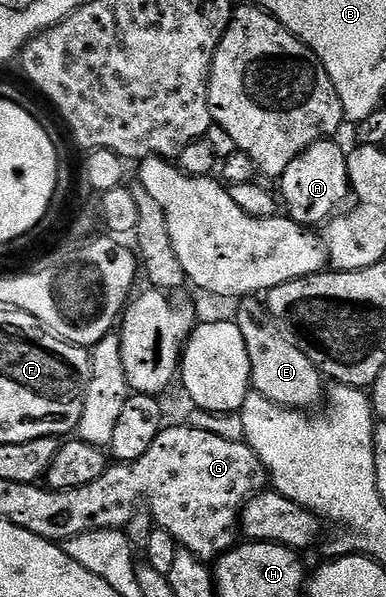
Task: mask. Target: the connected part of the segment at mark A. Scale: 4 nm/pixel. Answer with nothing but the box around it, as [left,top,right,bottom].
[280,140,351,228]

